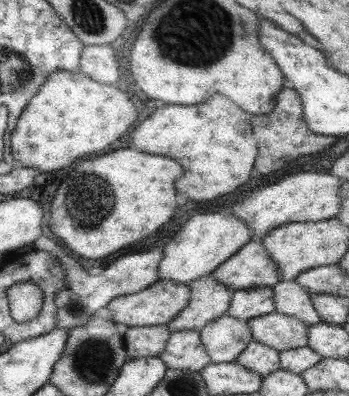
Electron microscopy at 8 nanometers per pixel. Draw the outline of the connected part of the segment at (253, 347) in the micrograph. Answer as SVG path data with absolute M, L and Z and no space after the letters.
M253 340L247 343L234 362L251 370L261 378L279 369L278 352Z

